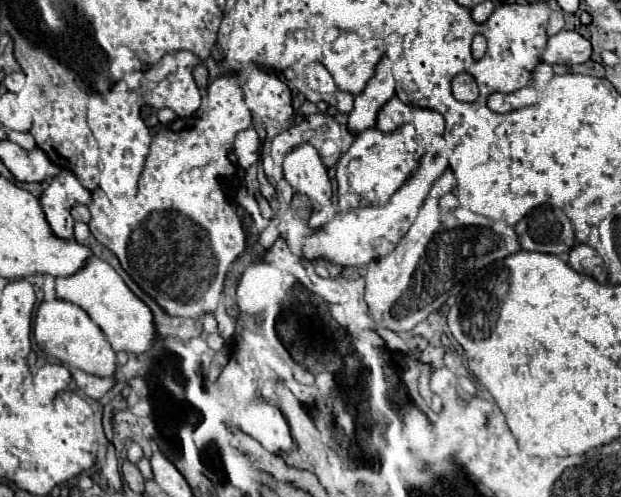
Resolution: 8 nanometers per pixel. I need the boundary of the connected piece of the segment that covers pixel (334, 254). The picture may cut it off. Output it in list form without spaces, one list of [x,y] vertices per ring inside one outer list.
[[[426,152],[414,170],[414,174],[394,192],[388,204],[384,206],[360,206],[348,212],[338,212],[328,224],[308,234],[302,242],[302,254],[306,260],[318,260],[324,258],[330,264],[340,264],[344,268],[348,266],[364,266],[372,258],[378,258],[382,254],[388,254],[396,248],[398,240],[404,236],[412,220],[418,216],[420,206],[424,204],[432,184],[438,176],[448,168],[448,160],[440,154]]]

